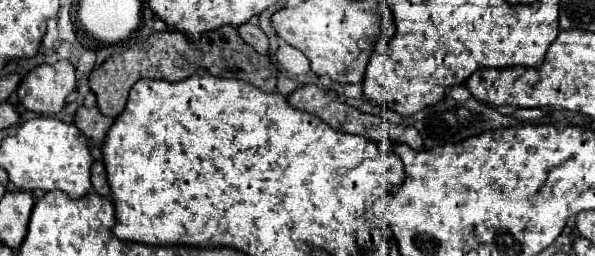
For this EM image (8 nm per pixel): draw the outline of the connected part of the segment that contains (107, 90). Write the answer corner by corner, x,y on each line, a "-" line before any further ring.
220,27
216,31
204,33
198,41
188,41
184,33
178,31
164,31
154,33
146,41
140,43
140,51
132,49
122,55
110,57
106,63
96,67
90,73
90,89
98,99
98,109
106,115
116,119
128,101
130,87
140,79
166,79
166,81
182,81
190,77
196,69
206,69
214,77
228,77
228,79
242,79
252,83
262,91
276,91
276,75
278,69
270,61
270,57
260,55
254,47
242,41
236,27

